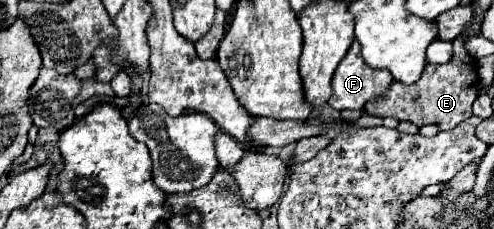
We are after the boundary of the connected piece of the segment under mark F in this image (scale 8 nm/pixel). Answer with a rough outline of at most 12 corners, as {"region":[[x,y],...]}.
{"region":[[353,41],[333,73],[337,111],[363,109],[393,77],[373,69]]}

